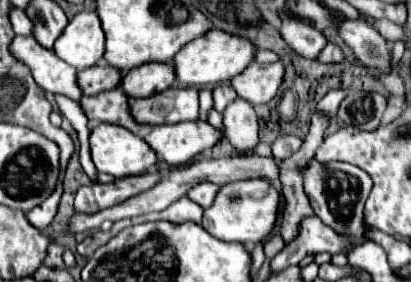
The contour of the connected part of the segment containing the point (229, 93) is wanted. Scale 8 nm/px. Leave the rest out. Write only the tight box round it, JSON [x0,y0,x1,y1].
[213,85,237,113]

